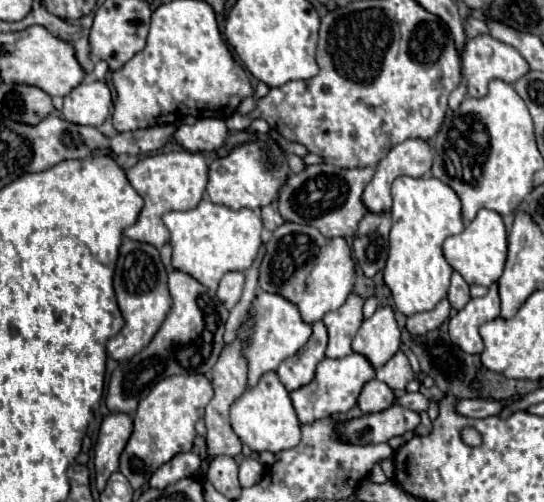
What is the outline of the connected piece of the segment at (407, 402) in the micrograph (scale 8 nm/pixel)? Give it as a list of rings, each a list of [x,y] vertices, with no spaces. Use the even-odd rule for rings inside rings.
[[[406,393],[404,397],[398,397],[396,403],[406,407],[406,409],[412,409],[412,411],[420,413],[420,411],[428,411],[430,399],[426,395],[422,395],[422,393]]]

